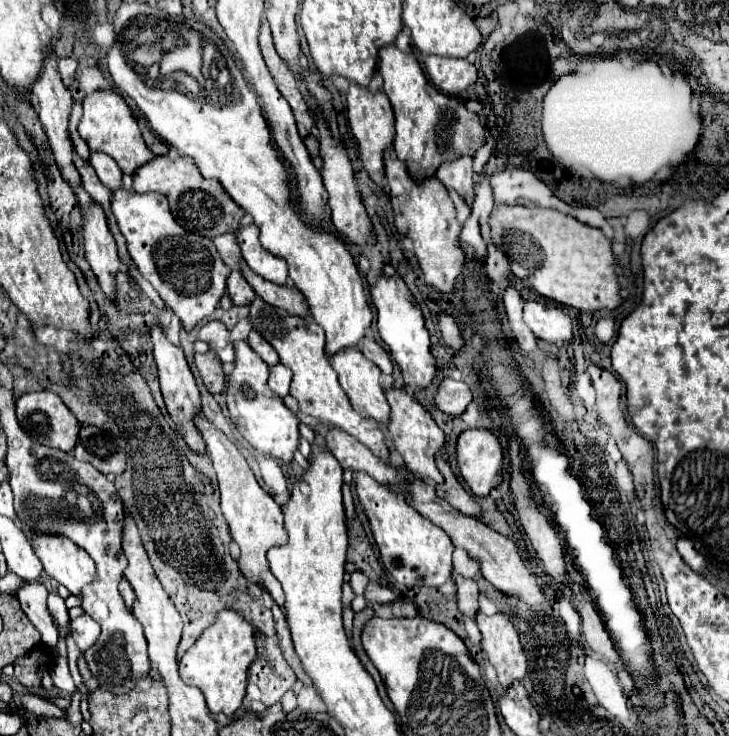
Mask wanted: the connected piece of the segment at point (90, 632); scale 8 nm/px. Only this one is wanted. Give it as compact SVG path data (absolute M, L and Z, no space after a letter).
M79 616L75 620L71 620L71 630L73 630L73 638L77 642L77 646L81 648L81 652L87 652L99 638L99 624L91 618L91 616Z

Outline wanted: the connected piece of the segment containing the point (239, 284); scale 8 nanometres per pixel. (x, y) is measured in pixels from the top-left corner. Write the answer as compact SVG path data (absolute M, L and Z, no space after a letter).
M239 270L231 272L231 276L227 280L227 292L229 292L229 296L231 296L231 300L233 300L235 306L247 306L257 296Z

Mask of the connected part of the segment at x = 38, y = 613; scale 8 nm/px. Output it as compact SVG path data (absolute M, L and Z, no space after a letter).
M23 582L23 586L19 586L15 592L17 600L21 602L23 612L35 624L35 628L41 632L43 644L55 646L59 640L59 634L57 634L57 628L53 626L51 614L47 610L47 594L49 594L47 588L39 582L33 582L33 584Z

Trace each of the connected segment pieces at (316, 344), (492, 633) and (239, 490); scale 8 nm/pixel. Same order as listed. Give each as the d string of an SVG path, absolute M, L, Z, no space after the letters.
M259 298L251 304L251 320L253 320L253 328L257 328L261 332L261 336L277 350L281 364L285 364L293 370L291 396L299 402L299 410L309 416L317 416L323 422L331 422L333 426L339 426L347 434L351 434L357 440L361 440L363 444L367 444L369 450L377 458L385 460L385 464L395 466L393 454L391 454L387 440L385 440L385 434L383 434L383 428L379 424L375 424L373 418L361 416L353 410L347 394L343 392L343 388L337 380L335 370L331 368L329 360L325 358L323 328L317 326L317 322L313 318L309 318L309 324L307 324L307 318L291 316L287 310L269 306L269 304L261 302Z
M477 614L477 626L483 634L483 652L497 670L499 684L509 688L513 682L523 680L527 674L527 658L511 620L505 614Z
M199 414L195 418L195 426L197 426L197 430L201 432L201 436L203 436L205 444L207 444L207 452L209 452L209 456L213 460L213 466L215 466L215 472L217 472L219 490L221 490L221 510L223 510L223 516L225 516L225 520L229 524L231 538L239 548L237 562L239 562L241 574L249 582L265 588L273 596L273 600L277 602L281 612L285 614L283 588L281 588L279 580L269 572L267 558L265 558L265 552L269 548L285 544L285 528L283 528L281 506L273 500L271 494L267 494L259 486L259 482L255 480L255 476L251 472L251 468L247 466L245 458L239 454L237 446L233 442L229 442L227 436L221 430L217 430L203 414Z

